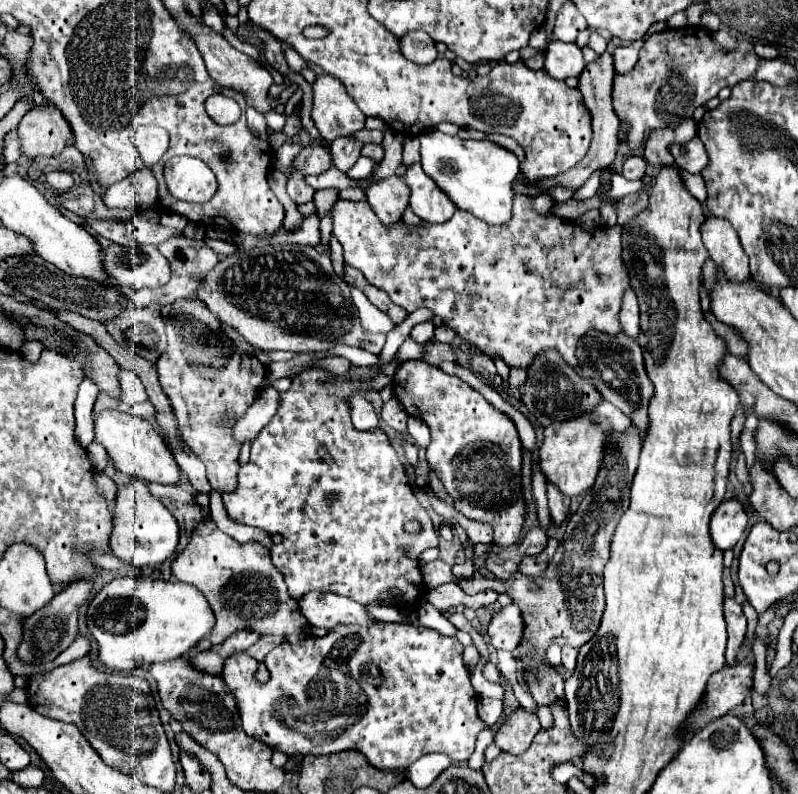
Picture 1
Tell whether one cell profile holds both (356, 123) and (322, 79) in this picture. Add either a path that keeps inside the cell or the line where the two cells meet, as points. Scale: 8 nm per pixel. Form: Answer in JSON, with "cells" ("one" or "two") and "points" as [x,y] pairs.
{"cells":"one","points":[[349,126],[344,110]]}

